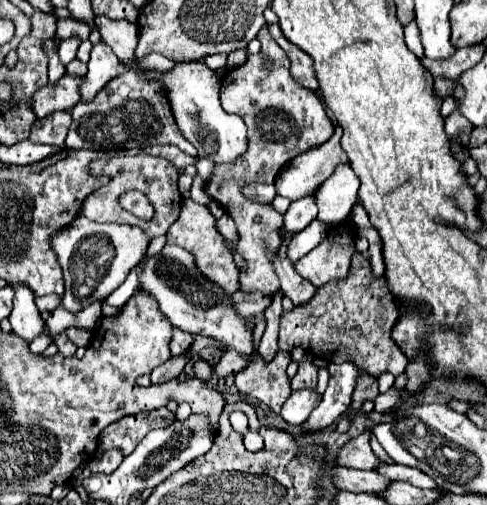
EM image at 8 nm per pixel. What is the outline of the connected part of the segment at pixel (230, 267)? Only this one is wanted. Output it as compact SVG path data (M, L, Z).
M184 198L180 206L180 216L170 226L166 238L168 238L168 244L178 244L178 246L186 248L188 252L194 252L198 268L202 270L202 274L210 276L210 280L214 280L216 284L222 284L222 288L226 288L226 292L234 294L234 292L240 290L240 282L238 282L240 272L238 272L238 268L232 260L232 254L230 254L226 242L224 242L224 238L216 230L214 216L208 212L206 206L200 206L194 200Z

